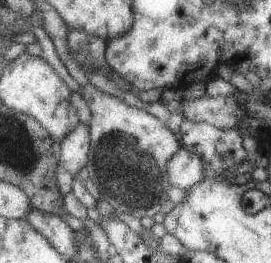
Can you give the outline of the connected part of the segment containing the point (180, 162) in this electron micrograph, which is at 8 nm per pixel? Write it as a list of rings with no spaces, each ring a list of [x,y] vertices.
[[[182,145],[180,151],[169,161],[170,181],[186,192],[198,185],[205,176],[203,157]]]

